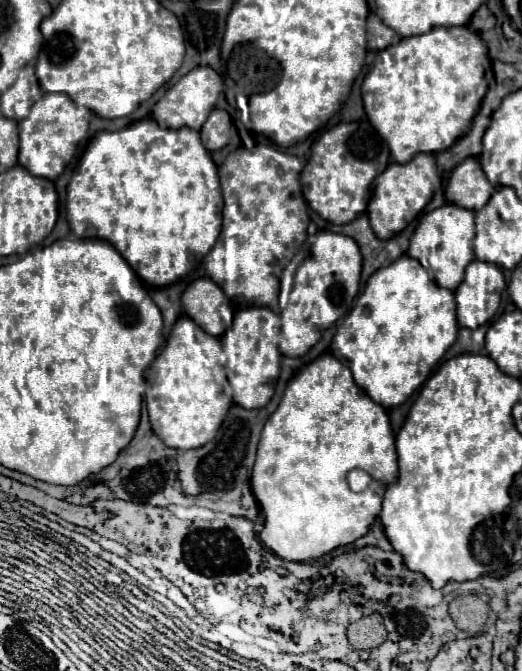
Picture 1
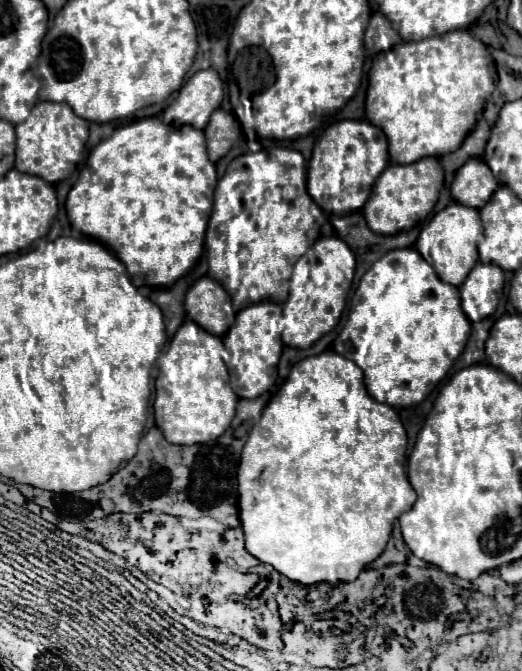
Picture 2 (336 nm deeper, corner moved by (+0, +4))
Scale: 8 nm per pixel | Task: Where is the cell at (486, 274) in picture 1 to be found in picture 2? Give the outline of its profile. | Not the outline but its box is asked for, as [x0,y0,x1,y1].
[460,262,504,322]

